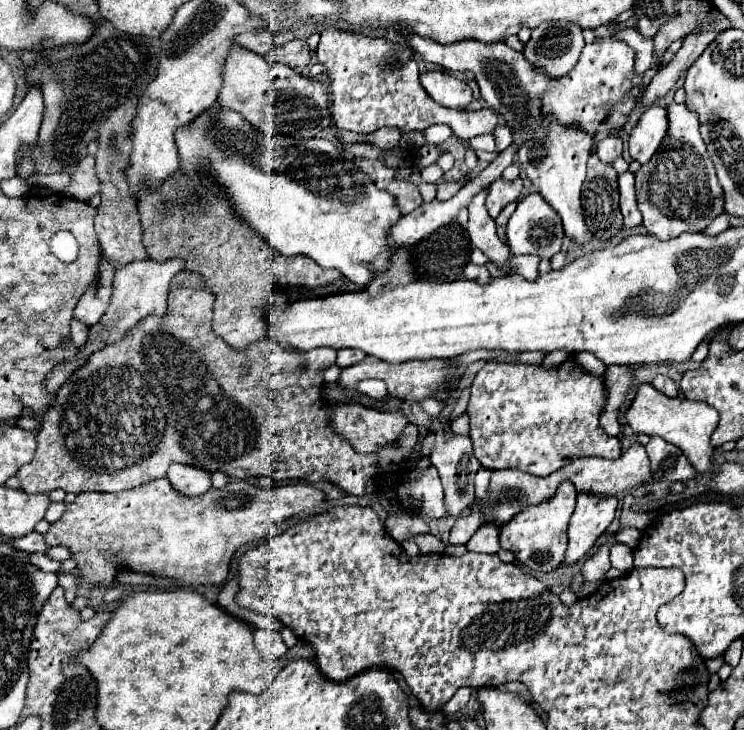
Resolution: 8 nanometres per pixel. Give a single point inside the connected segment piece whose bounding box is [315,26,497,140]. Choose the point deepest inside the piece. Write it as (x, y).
(374, 83)

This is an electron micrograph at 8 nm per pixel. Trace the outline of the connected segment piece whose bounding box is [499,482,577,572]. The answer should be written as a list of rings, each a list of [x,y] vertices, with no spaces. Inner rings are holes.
[[[565,482],[557,490],[557,496],[553,500],[547,500],[545,504],[537,504],[533,508],[525,508],[521,516],[515,516],[505,528],[499,528],[499,538],[501,538],[501,548],[511,550],[517,558],[519,564],[531,568],[531,570],[541,570],[541,572],[551,572],[561,566],[561,560],[565,558],[565,544],[567,544],[567,524],[573,514],[577,500],[577,492],[573,492],[573,484]]]

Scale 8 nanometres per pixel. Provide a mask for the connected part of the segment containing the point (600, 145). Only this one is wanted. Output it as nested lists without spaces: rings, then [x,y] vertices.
[[[611,134],[611,136],[605,136],[597,142],[597,156],[601,160],[605,160],[607,164],[611,164],[623,150],[623,142],[617,134]]]

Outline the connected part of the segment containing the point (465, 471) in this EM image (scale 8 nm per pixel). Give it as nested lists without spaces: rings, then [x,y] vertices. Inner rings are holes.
[[[439,436],[433,444],[433,450],[429,454],[431,464],[439,470],[443,488],[445,488],[445,502],[447,502],[447,512],[451,516],[463,516],[471,508],[475,500],[475,486],[473,478],[477,470],[481,468],[479,460],[473,456],[473,442],[469,436]]]

